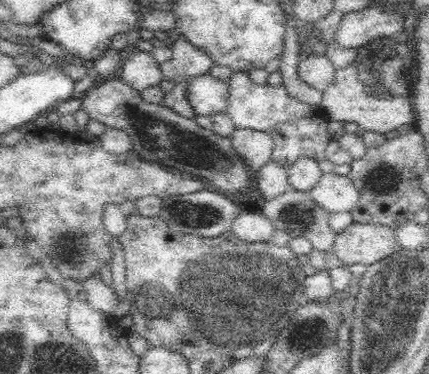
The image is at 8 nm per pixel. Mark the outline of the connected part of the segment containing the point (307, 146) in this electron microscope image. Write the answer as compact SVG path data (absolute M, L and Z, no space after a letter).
M233 72L227 83L230 97L226 115L231 119L234 129L251 128L272 137L274 144L270 155L271 162L275 161L278 165L287 167L300 157L309 157L318 163L325 160L323 152L331 141L331 136L325 119L313 113L313 109L318 107L309 107L291 98L282 84L257 85L246 72Z

